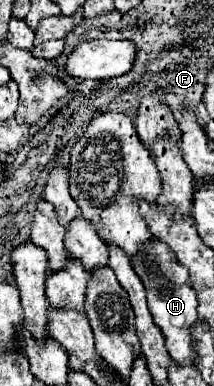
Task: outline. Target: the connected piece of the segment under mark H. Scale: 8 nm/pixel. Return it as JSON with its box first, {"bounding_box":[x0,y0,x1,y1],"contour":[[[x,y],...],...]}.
{"bounding_box":[134,241,196,365],"contour":[[[150,241],[142,245],[138,259],[134,261],[134,271],[142,279],[146,293],[148,293],[148,307],[152,311],[152,317],[160,331],[166,337],[166,347],[172,359],[178,365],[194,365],[196,349],[192,347],[192,323],[196,323],[196,293],[188,285],[188,269],[176,263],[174,253],[162,243],[162,241]]]}

